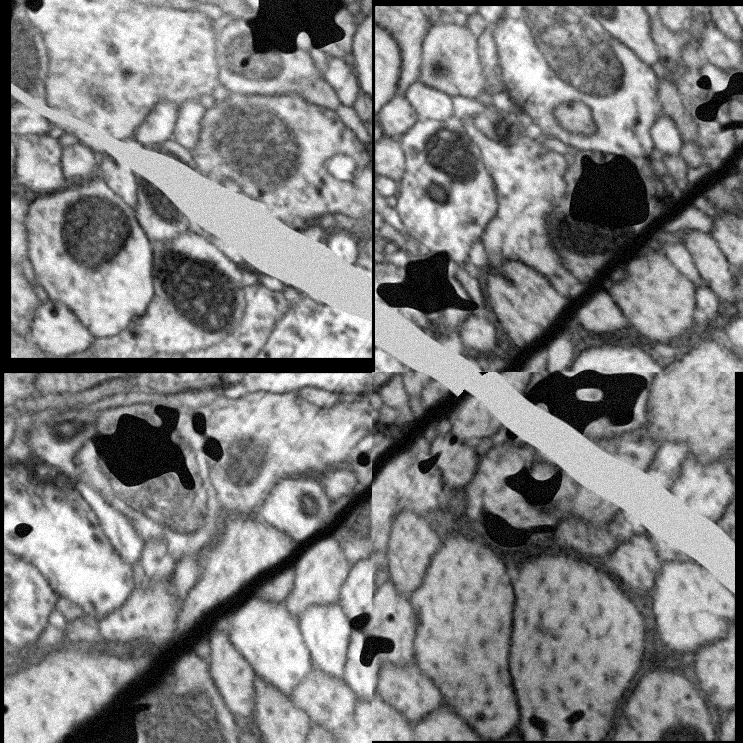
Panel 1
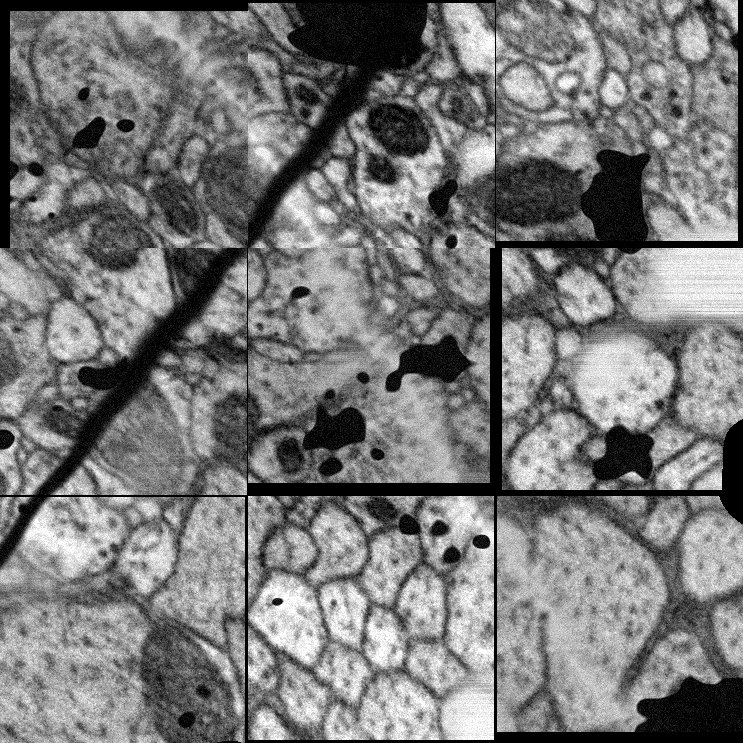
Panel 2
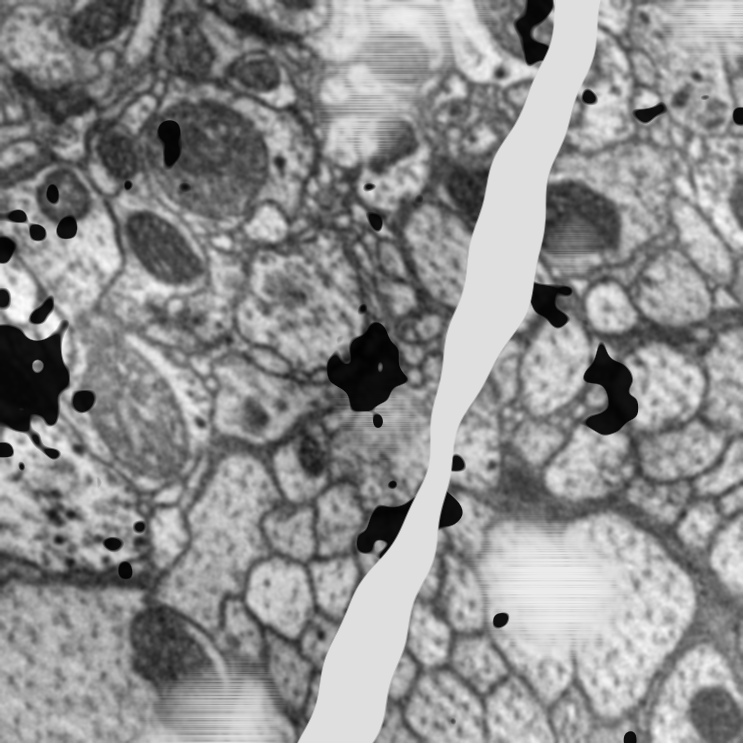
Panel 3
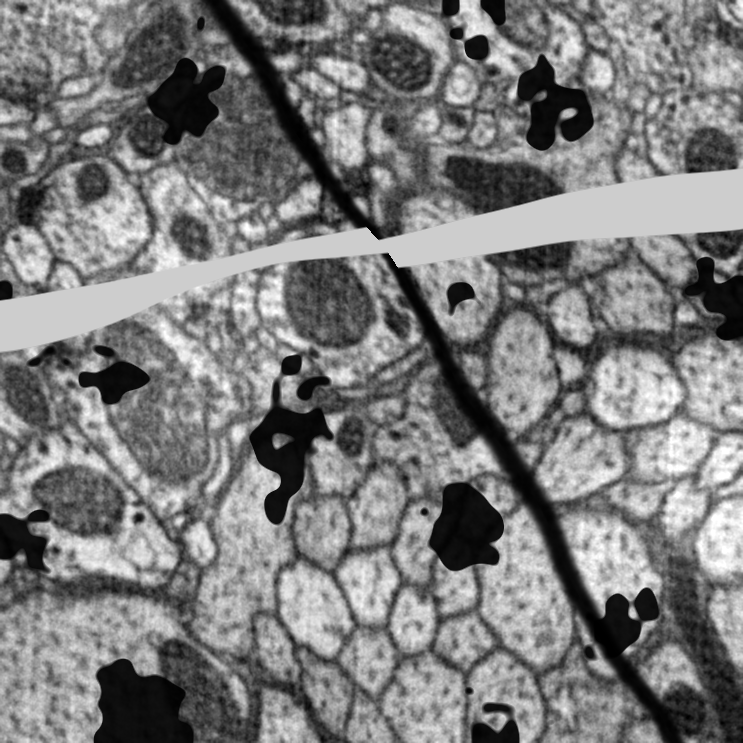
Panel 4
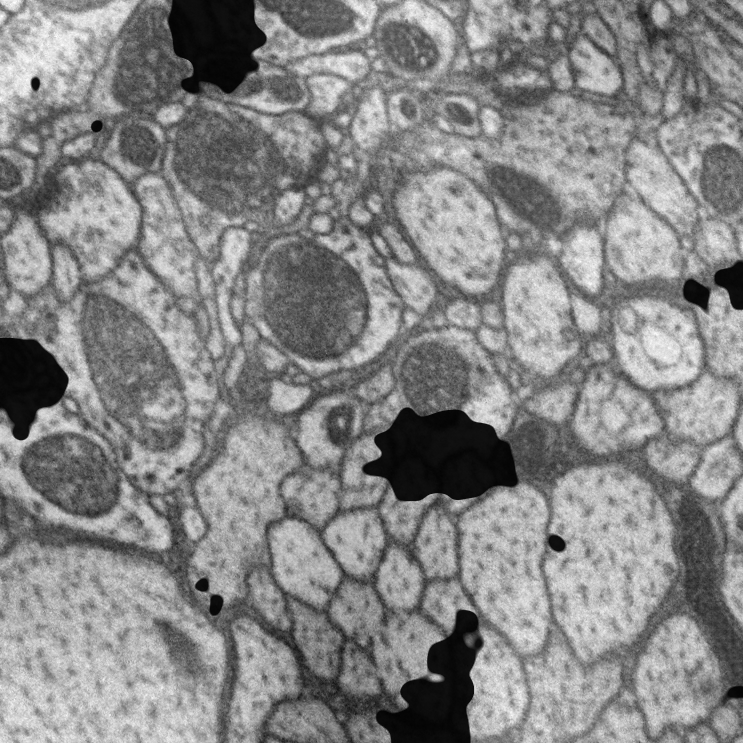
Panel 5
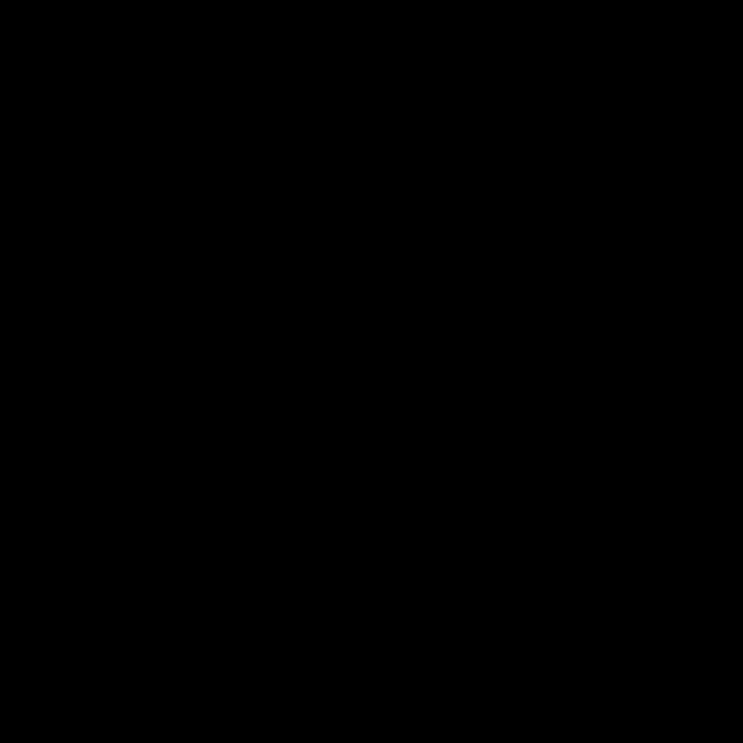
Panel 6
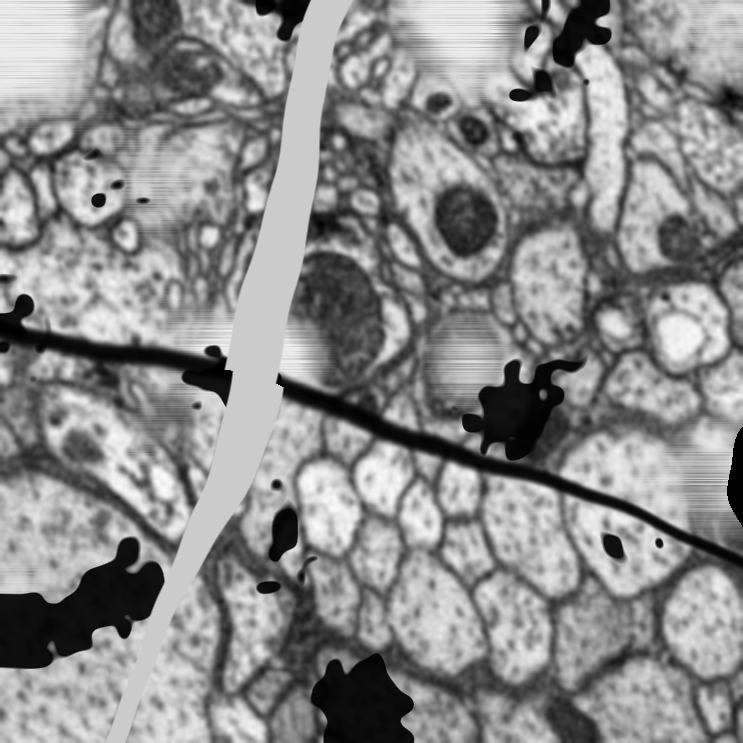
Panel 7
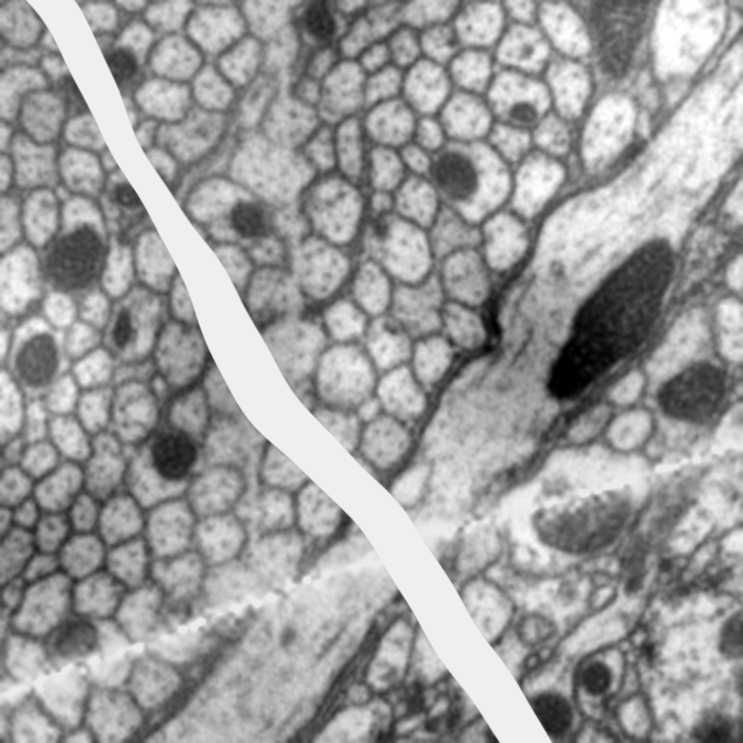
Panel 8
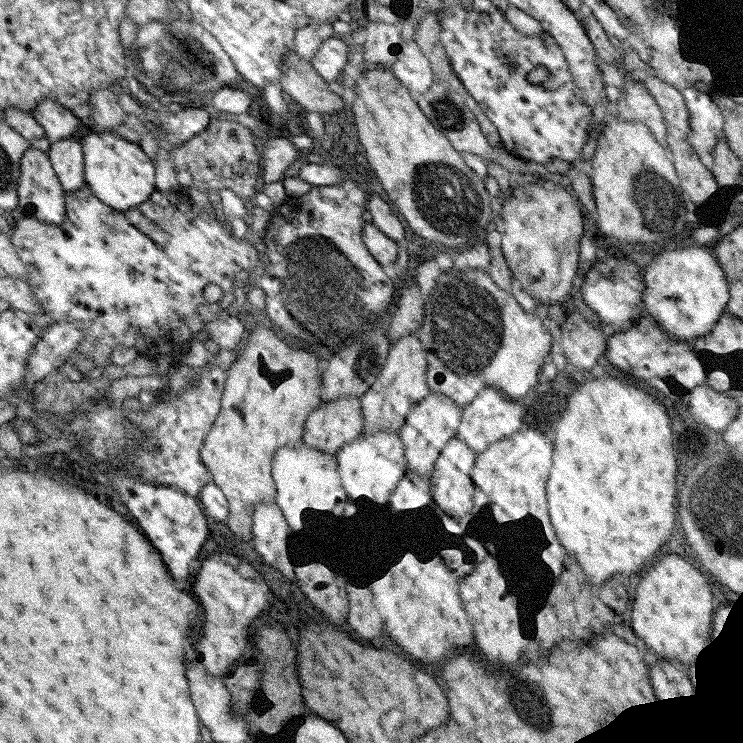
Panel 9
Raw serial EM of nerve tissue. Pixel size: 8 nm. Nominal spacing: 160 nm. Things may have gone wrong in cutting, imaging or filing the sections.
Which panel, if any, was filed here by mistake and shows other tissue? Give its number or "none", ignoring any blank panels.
8

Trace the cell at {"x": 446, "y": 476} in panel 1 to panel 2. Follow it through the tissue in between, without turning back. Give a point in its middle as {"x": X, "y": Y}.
{"x": 476, "y": 427}

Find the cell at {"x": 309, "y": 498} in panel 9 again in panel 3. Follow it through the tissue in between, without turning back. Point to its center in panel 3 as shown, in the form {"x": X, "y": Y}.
{"x": 278, "y": 591}

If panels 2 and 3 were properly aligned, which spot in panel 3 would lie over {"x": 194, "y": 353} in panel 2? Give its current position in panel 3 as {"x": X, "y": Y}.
{"x": 199, "y": 360}

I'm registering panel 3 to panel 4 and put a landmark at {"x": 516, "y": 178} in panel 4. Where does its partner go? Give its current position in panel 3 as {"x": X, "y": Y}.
{"x": 558, "y": 195}

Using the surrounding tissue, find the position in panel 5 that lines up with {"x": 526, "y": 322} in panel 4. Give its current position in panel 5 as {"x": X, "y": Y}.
{"x": 538, "y": 286}

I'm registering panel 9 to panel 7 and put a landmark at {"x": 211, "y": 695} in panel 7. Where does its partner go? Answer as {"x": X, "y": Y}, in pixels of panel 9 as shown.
{"x": 204, "y": 698}

